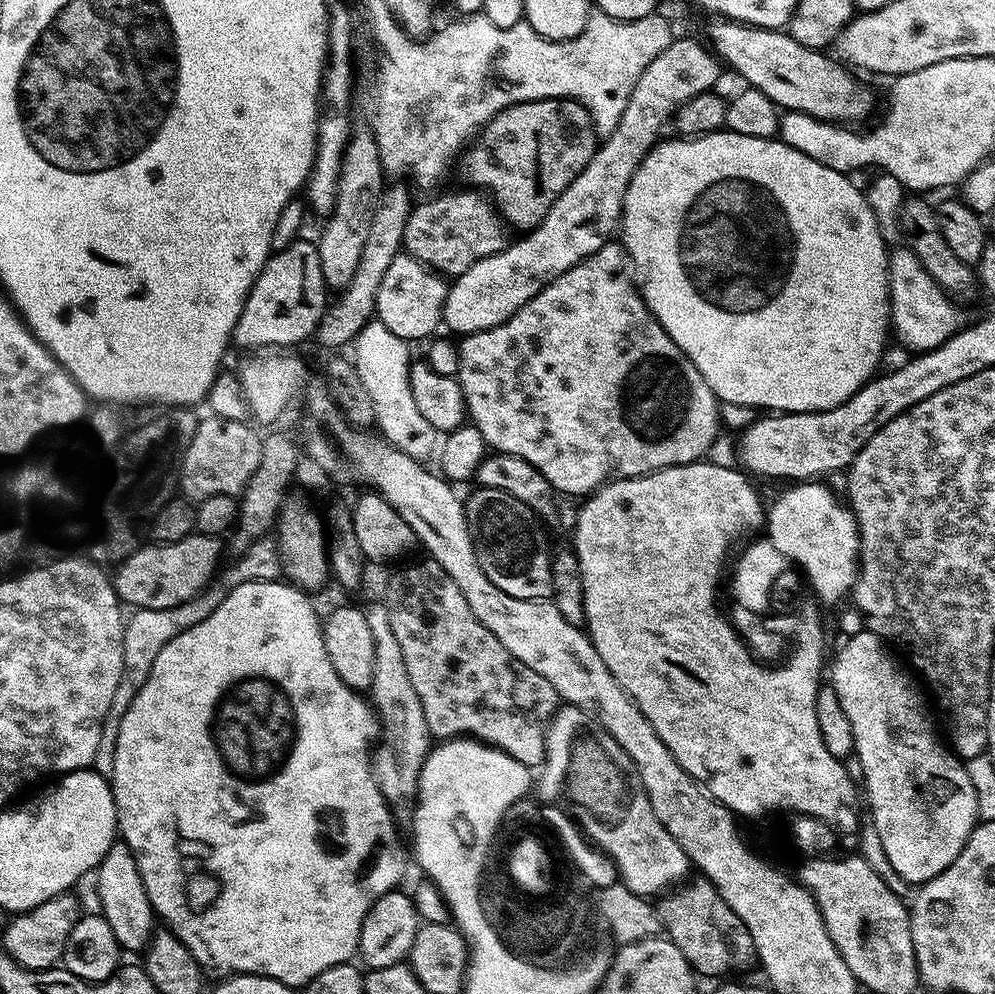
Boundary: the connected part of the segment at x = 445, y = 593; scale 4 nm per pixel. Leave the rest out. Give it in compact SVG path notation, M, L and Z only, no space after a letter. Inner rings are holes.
M431 558L423 559L398 569L389 578L384 592L384 612L388 615L386 627L394 630L394 639L402 650L402 662L406 662L406 674L410 674L418 702L422 702L429 737L440 742L457 738L478 740L510 754L510 758L522 762L529 770L539 769L544 762L548 723L562 704L560 695L542 674L530 670L526 662L518 662L518 658L474 618L474 610L470 610L466 598L462 598L462 590L454 586L454 578L442 570L440 563Z

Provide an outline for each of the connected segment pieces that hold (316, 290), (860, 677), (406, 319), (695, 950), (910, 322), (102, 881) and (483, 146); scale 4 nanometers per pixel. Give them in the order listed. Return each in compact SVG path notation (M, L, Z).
M297 238L290 246L269 255L232 332L235 347L237 344L248 348L244 350L288 350L315 333L330 303L330 289L322 278L322 262L315 243L304 239Z
M867 630L851 633L845 640L848 641L841 646L840 653L837 654L836 661L832 664L832 680L830 680L830 687L838 694L838 699L842 702L842 710L846 710L846 718L850 718L850 727L854 730L854 738L856 739L856 751L854 756L855 759L860 759L860 768L864 771L864 788L862 784L862 792L863 795L864 792L868 795L868 808L872 811L872 828L876 831L876 840L880 843L880 848L884 851L884 856L888 859L889 866L892 867L906 883L912 884L911 886L919 886L926 883L930 878L942 874L942 870L946 870L946 866L950 866L950 862L954 862L954 858L958 858L962 846L966 846L968 835L972 833L973 828L975 828L978 823L974 782L970 782L970 774L968 773L965 761L961 760L941 737L940 741L939 738L931 732L932 716L928 713L928 704L930 708L929 697L926 695L925 689L918 683L917 677L913 675L907 667L904 669L903 666L892 657L893 649L889 647L885 641L881 640L880 637L875 636L873 632Z
M398 255L386 269L382 286L378 286L375 319L380 320L386 330L398 334L398 338L409 342L427 341L433 335L431 332L441 327L449 287L449 281L440 273L427 268L410 255Z
M689 879L659 897L658 911L663 931L674 946L682 950L692 971L701 977L724 976L728 971L746 971L751 964L757 963L756 947L754 938L750 938L750 930L746 930L742 918L738 918L738 914L726 906L722 894L718 894L710 881L695 879Z
M901 246L897 252L895 249L888 257L888 289L892 299L891 331L895 339L913 353L929 352L931 348L942 346L942 342L965 327L964 312L956 305L959 303L926 274L922 262L907 246Z
M123 842L112 844L110 850L106 850L106 858L102 858L102 862L96 867L94 879L96 896L100 899L99 915L110 922L110 930L114 930L114 938L118 938L121 949L125 953L143 953L154 931L154 913L130 846Z
M531 100L510 106L488 121L476 139L464 149L458 160L458 169L468 183L465 185L490 193L496 211L513 229L531 230L538 227L542 218L546 218L558 194L562 194L562 190L566 190L566 186L570 186L570 182L582 174L597 147L596 125L579 100Z

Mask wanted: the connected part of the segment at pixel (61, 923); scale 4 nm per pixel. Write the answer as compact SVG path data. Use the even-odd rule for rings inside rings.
M72 894L55 896L42 906L34 906L34 910L13 915L4 932L3 951L14 958L23 968L37 972L43 968L55 968L63 961L66 942L70 938L70 930L80 921L82 909Z

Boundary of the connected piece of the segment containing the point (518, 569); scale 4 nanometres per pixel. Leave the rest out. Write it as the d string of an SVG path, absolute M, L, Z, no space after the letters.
M477 487L472 497L467 497L468 529L472 535L472 545L482 566L482 574L506 594L519 600L548 600L552 595L552 552L548 548L548 536L539 528L538 517L518 498L497 488Z

